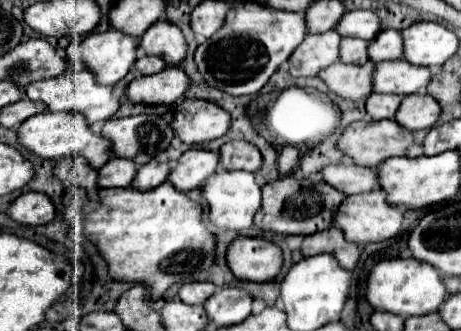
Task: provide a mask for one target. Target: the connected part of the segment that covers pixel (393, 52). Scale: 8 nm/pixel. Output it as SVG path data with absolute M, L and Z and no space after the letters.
M382 30L370 42L370 60L398 60L402 58L402 36L398 30Z

